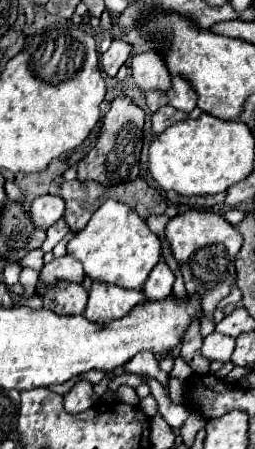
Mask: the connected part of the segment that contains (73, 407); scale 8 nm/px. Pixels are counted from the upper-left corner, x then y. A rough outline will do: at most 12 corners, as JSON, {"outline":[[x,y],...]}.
{"outline":[[79,381],[63,395],[69,413],[81,413],[97,403],[89,381]]}

